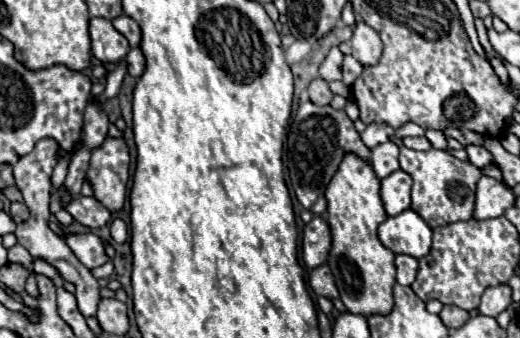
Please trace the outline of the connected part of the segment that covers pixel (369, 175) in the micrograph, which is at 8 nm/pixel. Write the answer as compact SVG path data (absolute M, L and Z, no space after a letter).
M355 154L343 156L331 184L325 188L327 200L327 224L331 228L331 252L329 268L335 276L335 284L345 308L353 314L389 314L393 308L391 288L395 284L395 254L377 238L377 226L387 218L381 196L381 180L371 164Z

